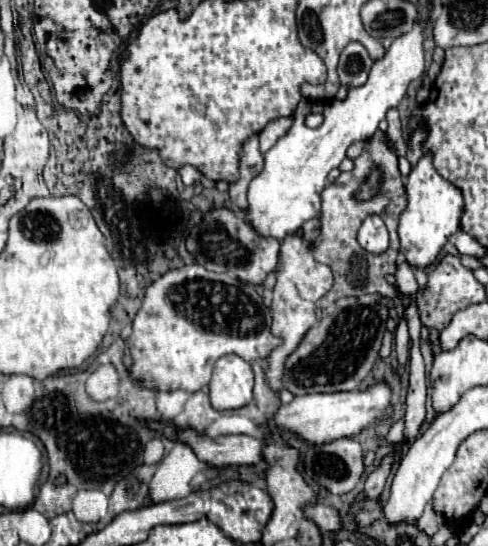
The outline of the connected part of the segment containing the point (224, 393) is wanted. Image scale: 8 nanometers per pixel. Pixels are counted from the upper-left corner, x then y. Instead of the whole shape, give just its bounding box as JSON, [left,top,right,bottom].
[209,355,253,411]

